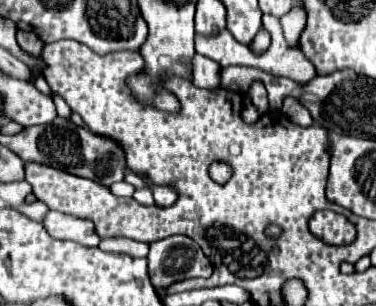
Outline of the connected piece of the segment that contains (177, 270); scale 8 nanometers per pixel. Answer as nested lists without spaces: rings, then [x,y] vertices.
[[[172,236],[150,244],[148,274],[156,290],[166,290],[186,278],[208,278],[210,260],[200,246],[186,236]]]

